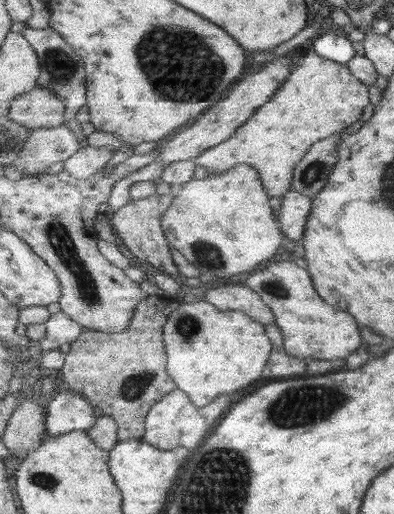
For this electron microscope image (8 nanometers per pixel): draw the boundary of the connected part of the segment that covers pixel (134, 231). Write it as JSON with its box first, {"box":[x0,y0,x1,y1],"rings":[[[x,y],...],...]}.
{"box":[111,193,184,283],"rings":[[[158,193],[142,200],[132,199],[124,208],[113,212],[111,223],[134,258],[148,262],[153,269],[164,271],[183,283],[184,276],[176,266],[171,251],[172,246],[163,229],[163,216],[172,206],[174,199],[174,194],[162,195]]]}

